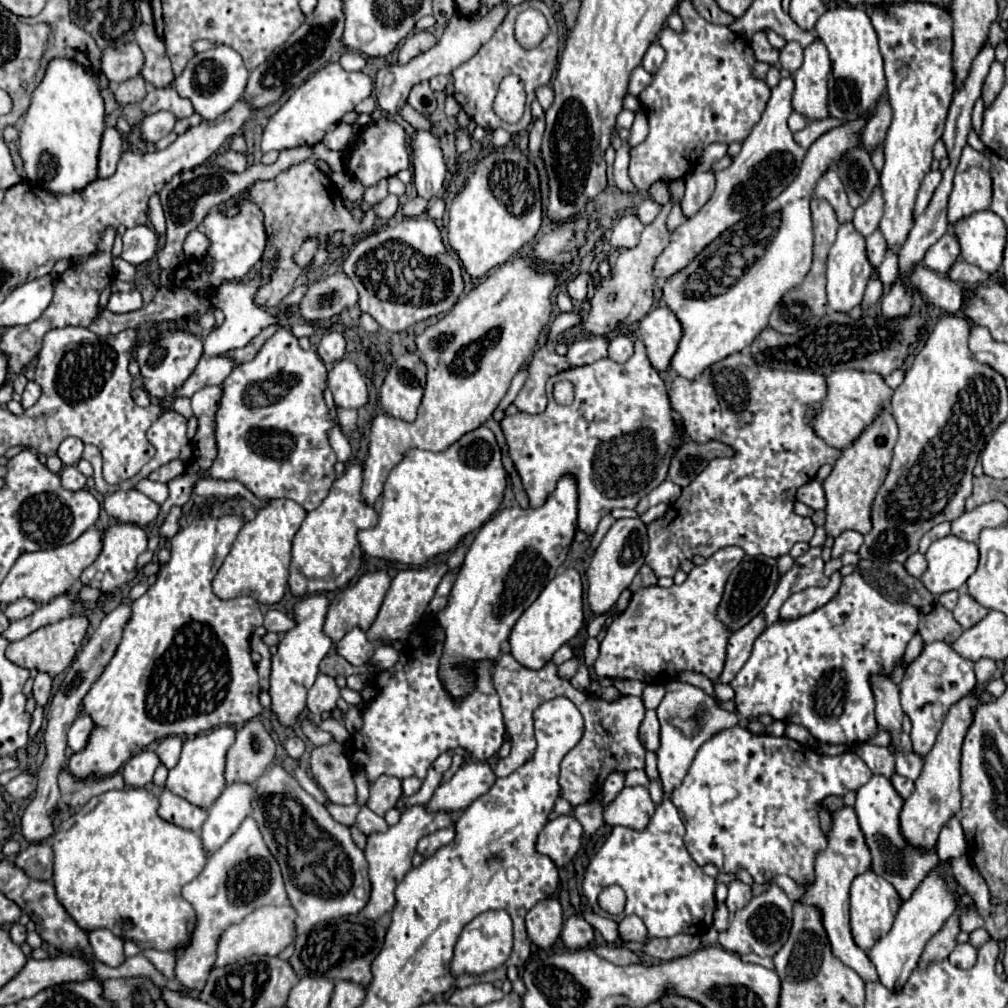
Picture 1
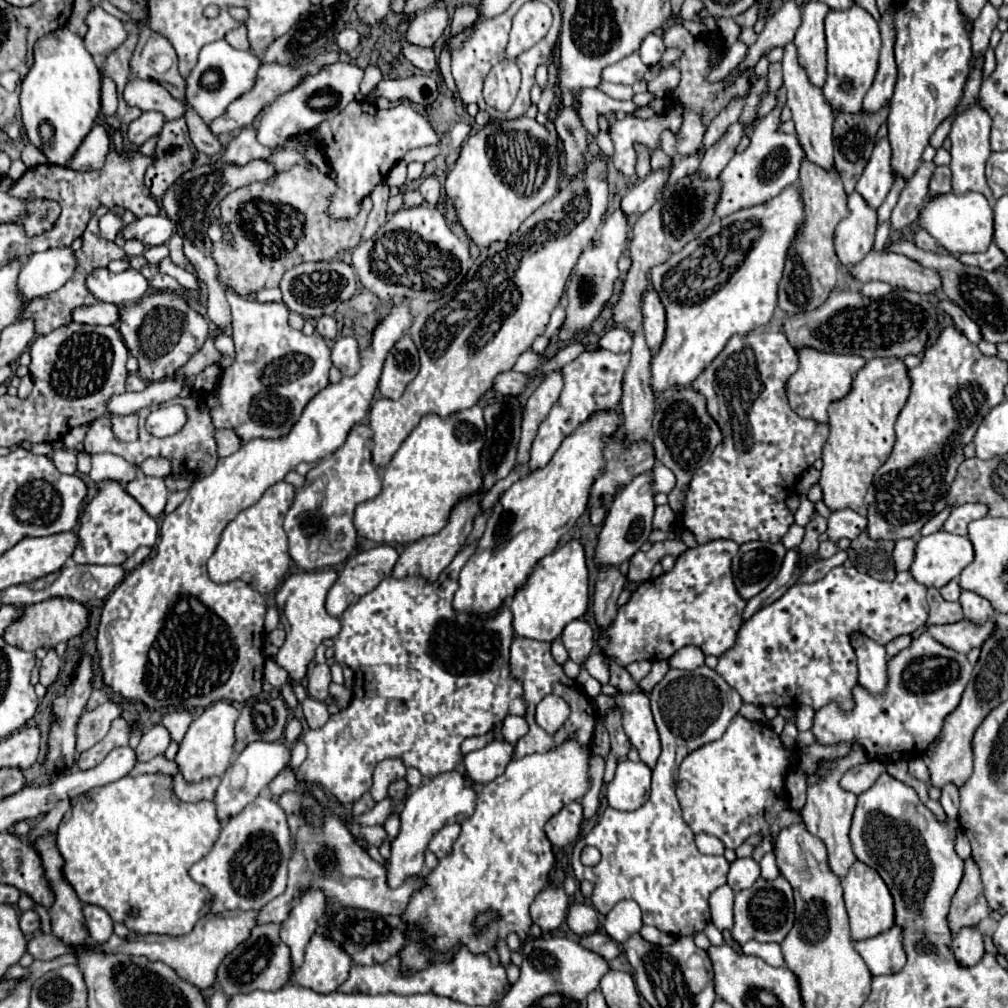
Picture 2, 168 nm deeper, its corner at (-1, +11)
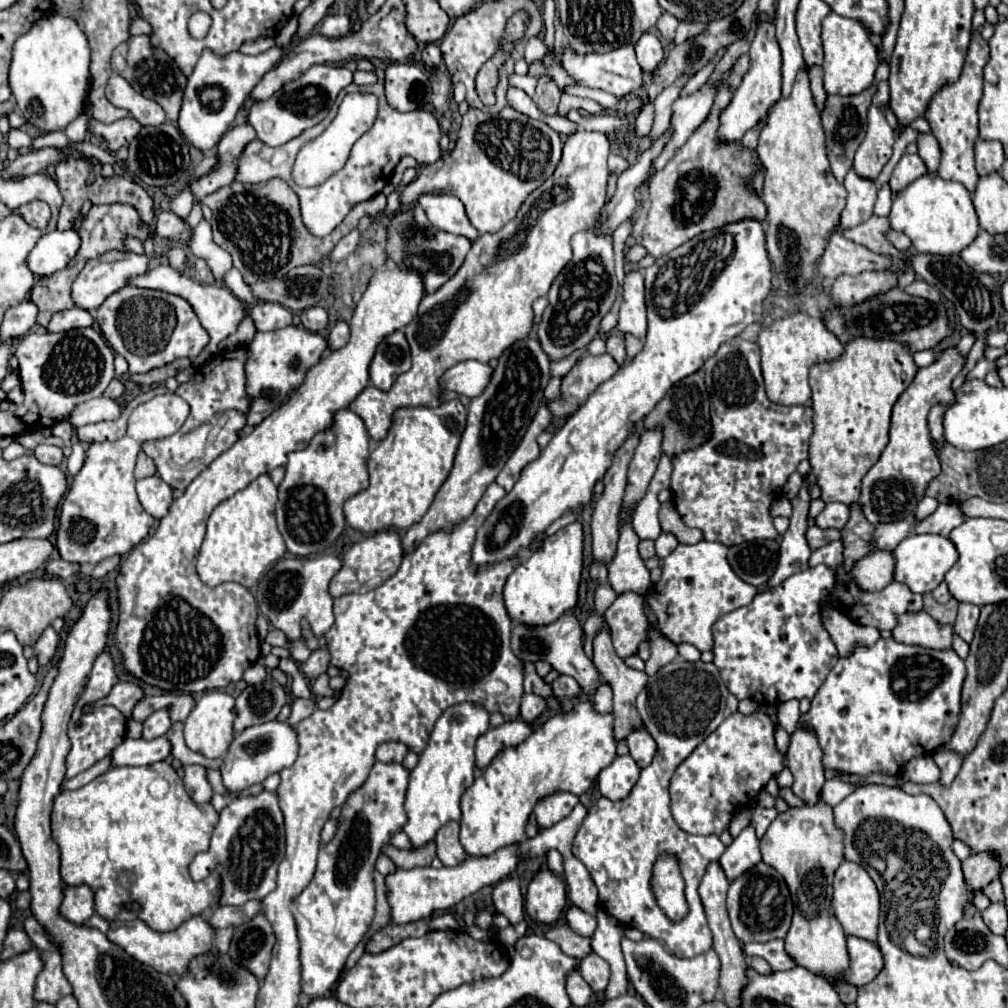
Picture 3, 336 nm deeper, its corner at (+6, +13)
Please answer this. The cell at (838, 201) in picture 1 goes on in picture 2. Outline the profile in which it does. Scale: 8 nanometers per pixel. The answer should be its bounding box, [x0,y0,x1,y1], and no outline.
[782,43,834,167]

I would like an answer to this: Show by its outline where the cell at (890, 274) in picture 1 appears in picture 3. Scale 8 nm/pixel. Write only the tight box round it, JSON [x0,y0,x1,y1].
[889,153,927,197]

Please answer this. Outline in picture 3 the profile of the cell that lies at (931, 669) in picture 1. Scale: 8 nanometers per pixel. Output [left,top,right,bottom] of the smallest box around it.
[799,639,965,777]

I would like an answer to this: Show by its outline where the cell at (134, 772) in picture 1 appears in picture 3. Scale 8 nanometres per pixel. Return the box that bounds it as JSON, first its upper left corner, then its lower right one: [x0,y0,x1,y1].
[143,711,171,741]

